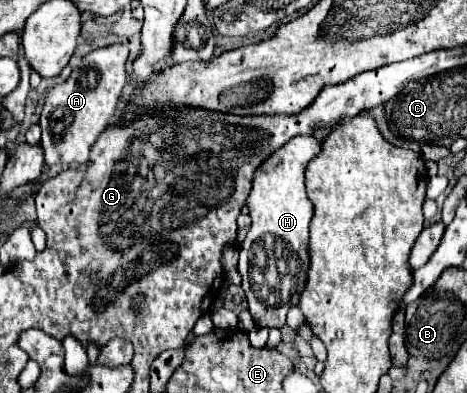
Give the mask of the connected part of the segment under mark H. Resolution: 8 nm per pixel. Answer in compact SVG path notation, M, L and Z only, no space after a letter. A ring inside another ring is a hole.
M314 136L292 138L288 146L282 146L256 170L252 182L252 194L248 196L248 210L252 216L252 226L240 244L238 272L242 276L242 288L250 304L250 312L258 326L276 326L286 324L286 314L292 306L298 306L300 294L308 280L310 256L308 256L308 226L314 216L314 204L306 194L304 170L312 158L322 152L322 142ZM270 246L274 250L270 250ZM274 262L278 270L278 280L270 280L266 274ZM260 276L260 278L256 278Z

